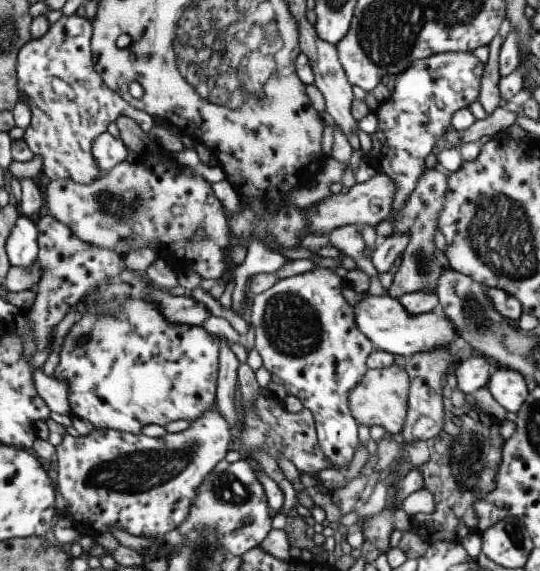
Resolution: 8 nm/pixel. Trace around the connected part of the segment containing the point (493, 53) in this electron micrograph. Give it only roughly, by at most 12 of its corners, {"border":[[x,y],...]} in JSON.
{"border":[[500,34],[489,43],[479,101],[487,116],[500,107]]}

